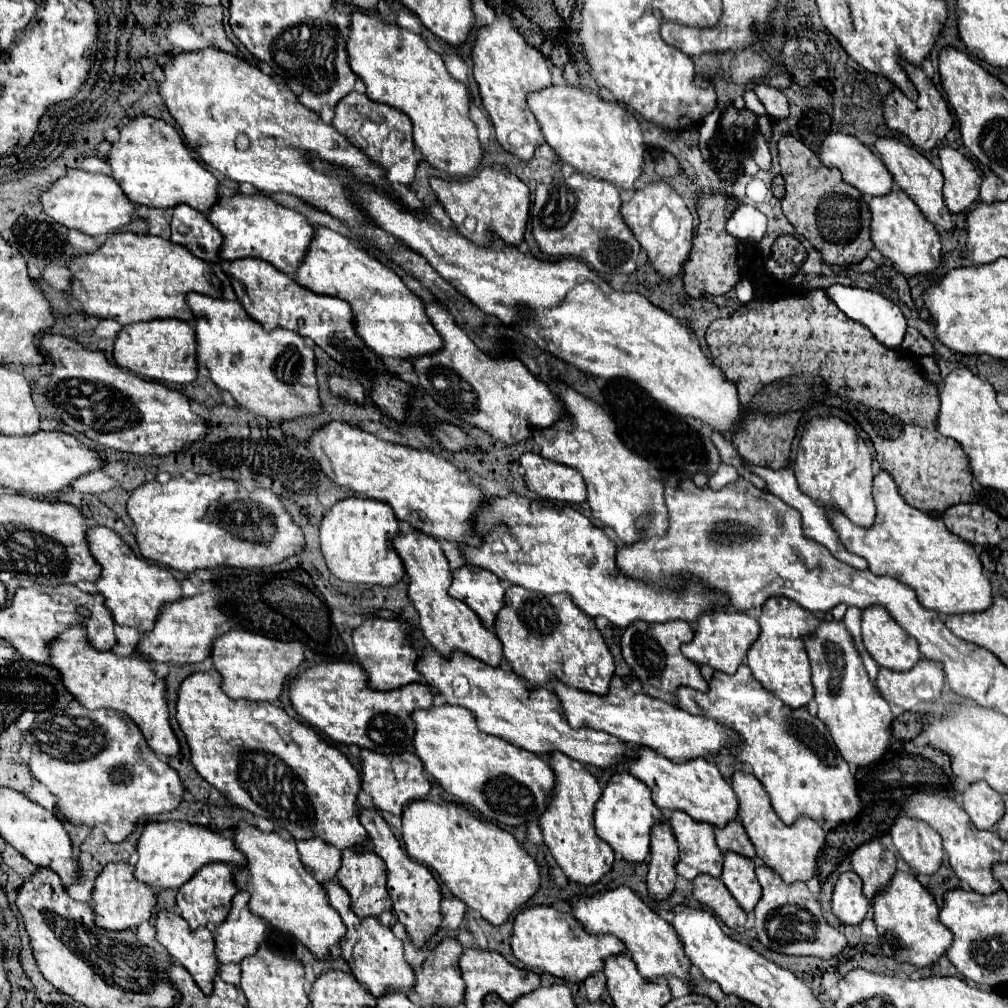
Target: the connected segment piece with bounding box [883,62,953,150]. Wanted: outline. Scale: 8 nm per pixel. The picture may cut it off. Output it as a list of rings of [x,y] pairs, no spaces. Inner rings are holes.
[[[903,62],[903,66],[905,66],[911,82],[915,84],[917,92],[919,92],[919,98],[917,100],[909,100],[903,92],[893,88],[893,92],[889,96],[885,96],[885,102],[883,102],[885,122],[887,122],[887,126],[891,130],[905,134],[917,148],[933,150],[947,136],[947,132],[953,128],[953,116],[951,116],[951,112],[947,108],[947,102],[939,94],[939,90],[933,86],[933,82],[925,76],[925,72],[921,68],[909,66],[905,62]]]

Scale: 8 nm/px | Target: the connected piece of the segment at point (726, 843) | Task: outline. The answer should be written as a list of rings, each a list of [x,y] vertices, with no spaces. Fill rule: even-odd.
[[[739,820],[729,822],[725,828],[715,828],[715,838],[717,838],[717,846],[723,852],[735,852],[735,854],[747,856],[751,860],[757,858],[755,848],[753,848],[753,844]]]

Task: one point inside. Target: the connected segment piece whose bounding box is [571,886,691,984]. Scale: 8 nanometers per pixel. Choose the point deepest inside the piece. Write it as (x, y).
(651, 942)

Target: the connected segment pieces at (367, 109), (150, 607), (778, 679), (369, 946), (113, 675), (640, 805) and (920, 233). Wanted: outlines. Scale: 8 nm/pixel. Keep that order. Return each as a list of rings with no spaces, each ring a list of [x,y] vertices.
[[[349,92],[343,100],[339,100],[335,108],[335,118],[333,118],[333,128],[337,128],[353,146],[357,146],[361,152],[365,152],[375,164],[385,168],[387,180],[393,184],[405,184],[409,186],[415,178],[415,168],[419,164],[415,156],[415,142],[413,142],[413,124],[409,116],[403,112],[373,102],[365,94],[359,92]]]
[[[103,526],[89,528],[87,542],[93,558],[97,558],[103,568],[101,578],[95,584],[99,592],[105,596],[105,604],[111,610],[117,624],[139,628],[141,634],[149,632],[153,630],[153,624],[165,604],[185,598],[179,580],[175,580],[175,576],[167,568],[135,556],[135,552],[113,530]]]
[[[783,596],[769,598],[763,604],[763,614],[759,618],[761,636],[753,644],[753,648],[747,652],[747,664],[753,672],[753,676],[769,688],[775,696],[779,696],[789,708],[801,708],[807,706],[813,700],[813,684],[811,684],[811,666],[805,652],[805,638],[813,636],[817,626],[821,624],[821,616],[801,608],[793,600],[787,600]]]
[[[329,882],[325,886],[325,890],[327,890],[331,906],[341,914],[341,918],[347,926],[345,944],[341,944],[341,956],[351,966],[357,982],[361,986],[365,986],[369,990],[369,994],[375,998],[383,996],[389,990],[401,990],[401,992],[411,990],[415,986],[415,972],[403,956],[403,942],[395,938],[391,928],[381,924],[377,918],[359,918],[351,910],[349,894],[337,882]]]
[[[85,626],[65,630],[55,644],[51,644],[51,664],[61,672],[65,688],[73,692],[77,702],[89,710],[117,710],[127,714],[143,732],[145,740],[159,756],[179,754],[179,740],[169,724],[169,708],[165,698],[165,680],[155,676],[149,662],[139,656],[117,656],[113,652],[95,650],[89,644]]]
[[[617,772],[611,776],[595,810],[597,836],[601,836],[601,840],[605,840],[627,862],[643,862],[647,858],[651,828],[663,820],[663,812],[651,800],[651,790],[629,772]]]
[[[893,190],[891,194],[871,198],[869,202],[873,220],[871,220],[871,240],[883,258],[891,262],[891,266],[905,276],[931,274],[937,270],[941,262],[941,240],[937,228],[925,220],[917,204],[903,194],[901,190]]]

